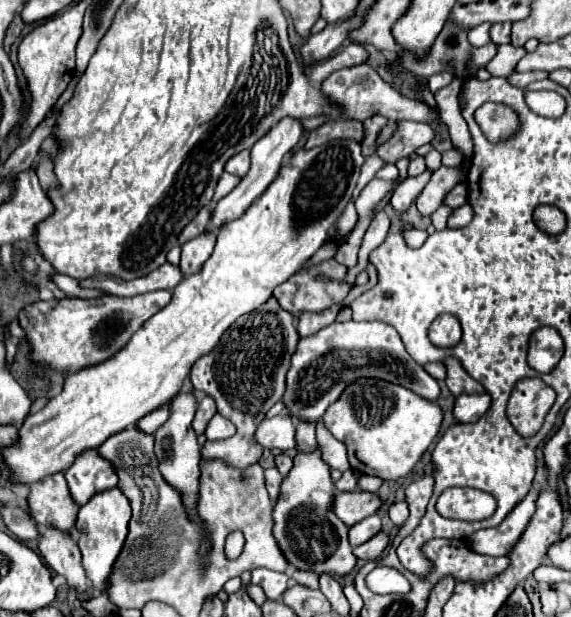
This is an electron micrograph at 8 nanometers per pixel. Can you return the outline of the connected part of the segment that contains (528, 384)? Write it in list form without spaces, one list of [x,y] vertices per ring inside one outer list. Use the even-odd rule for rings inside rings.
[[[523,379],[513,389],[506,409],[509,421],[523,437],[533,437],[555,403],[555,391],[541,379]]]

